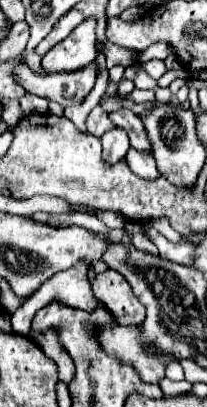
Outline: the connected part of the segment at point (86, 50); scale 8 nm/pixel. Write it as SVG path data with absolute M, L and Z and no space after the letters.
M85 19L81 25L77 25L67 39L57 43L53 49L49 49L43 59L41 67L47 73L61 73L61 71L77 71L87 67L95 61L97 49L95 49L95 19Z

